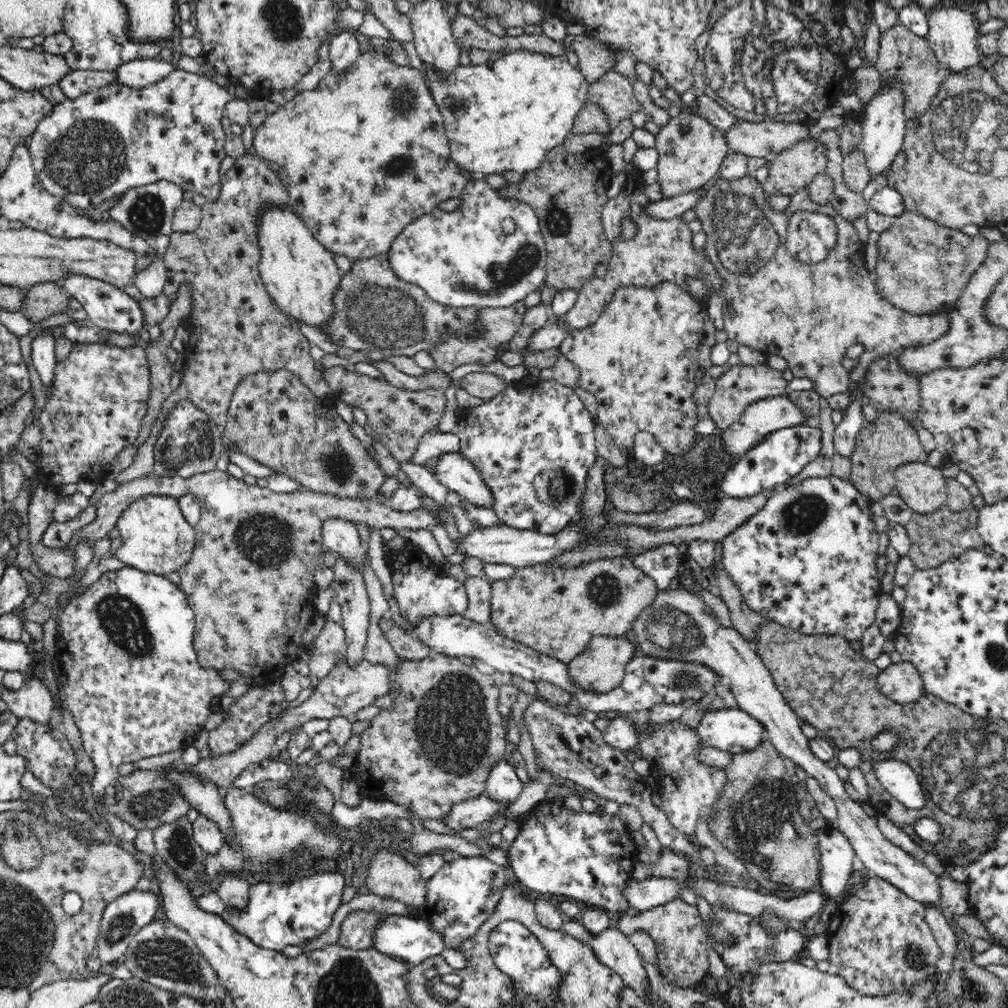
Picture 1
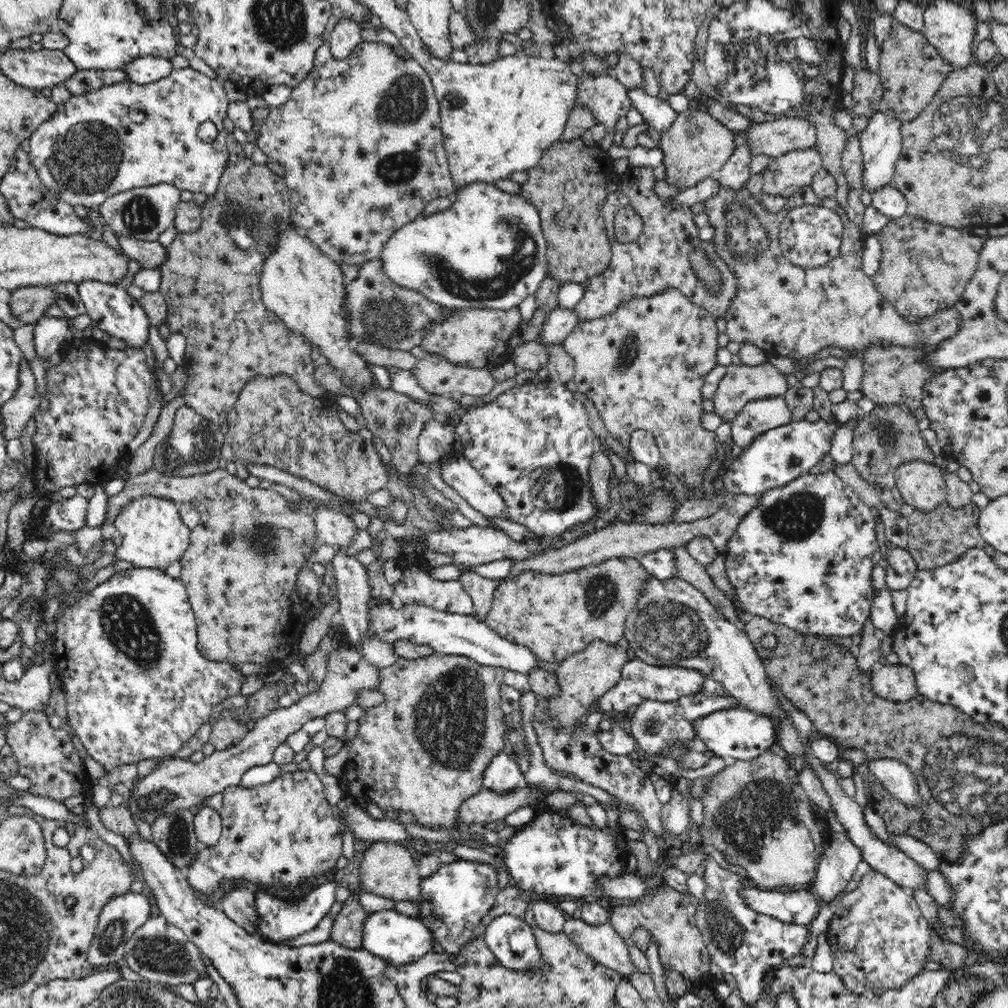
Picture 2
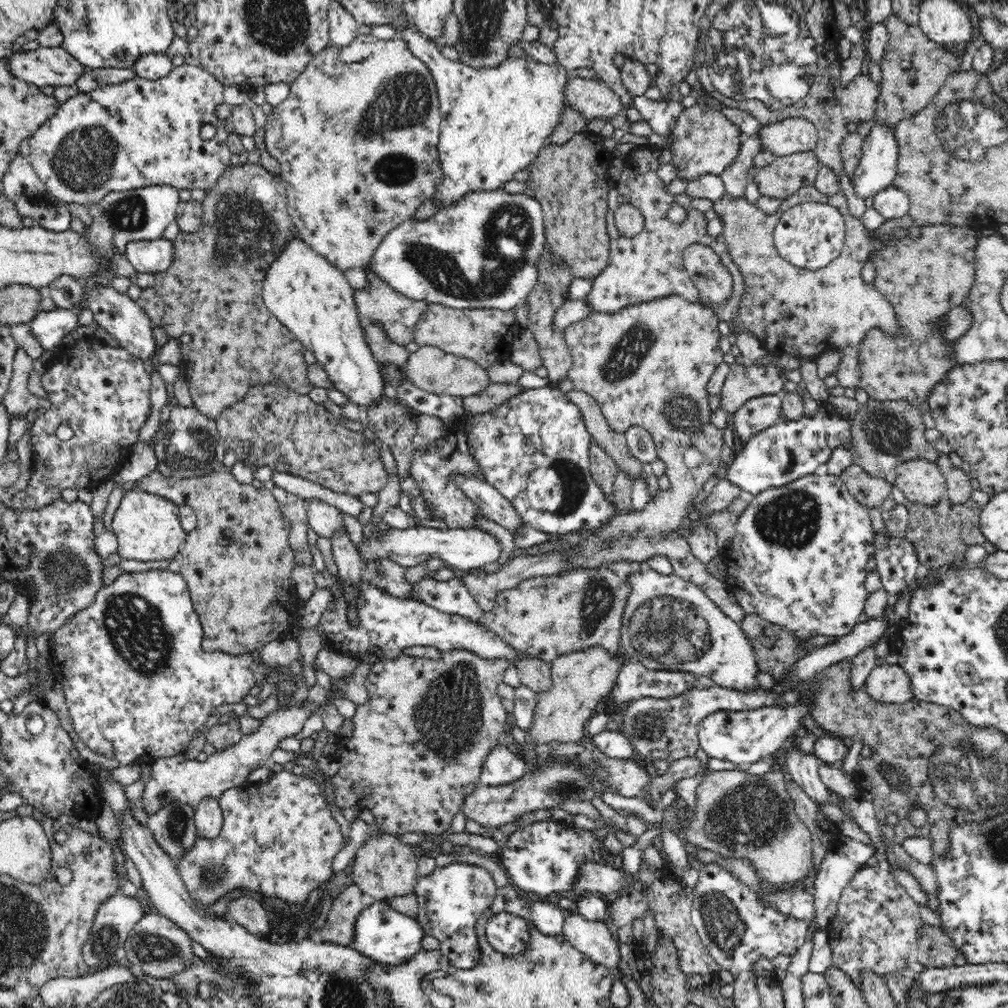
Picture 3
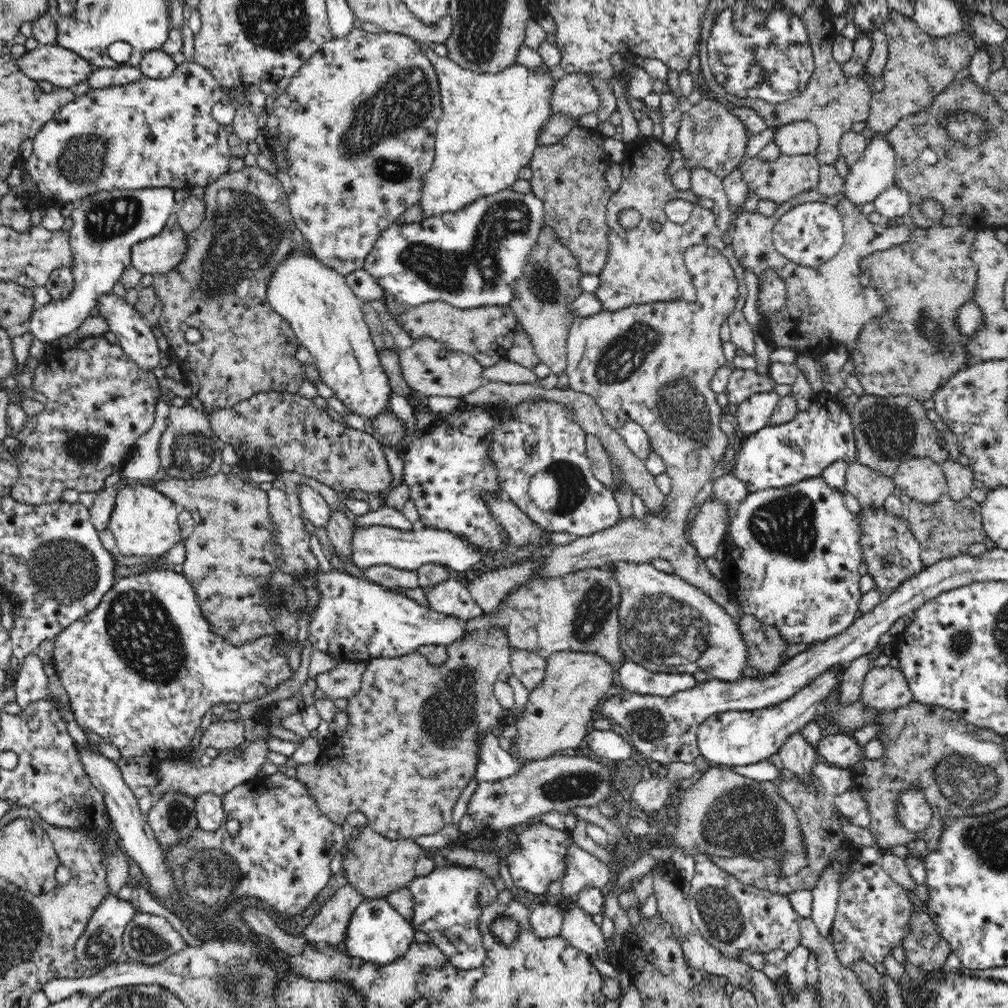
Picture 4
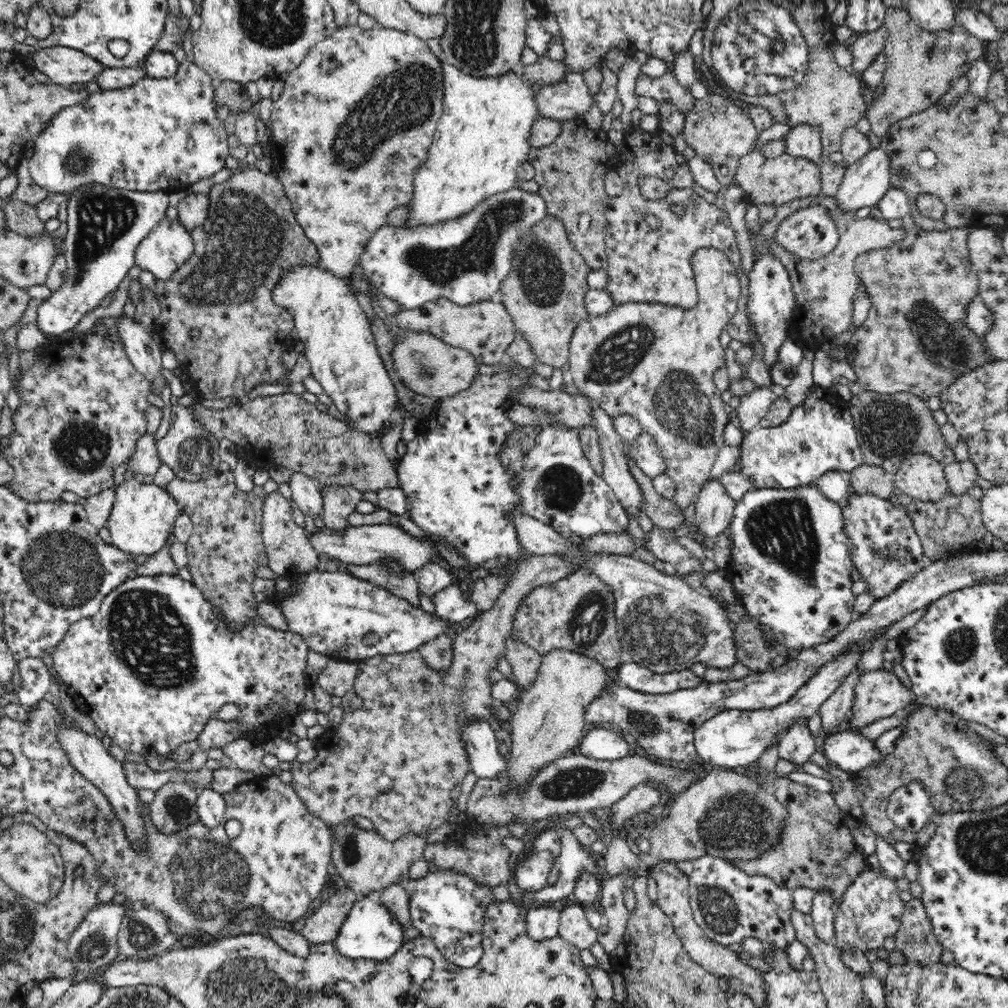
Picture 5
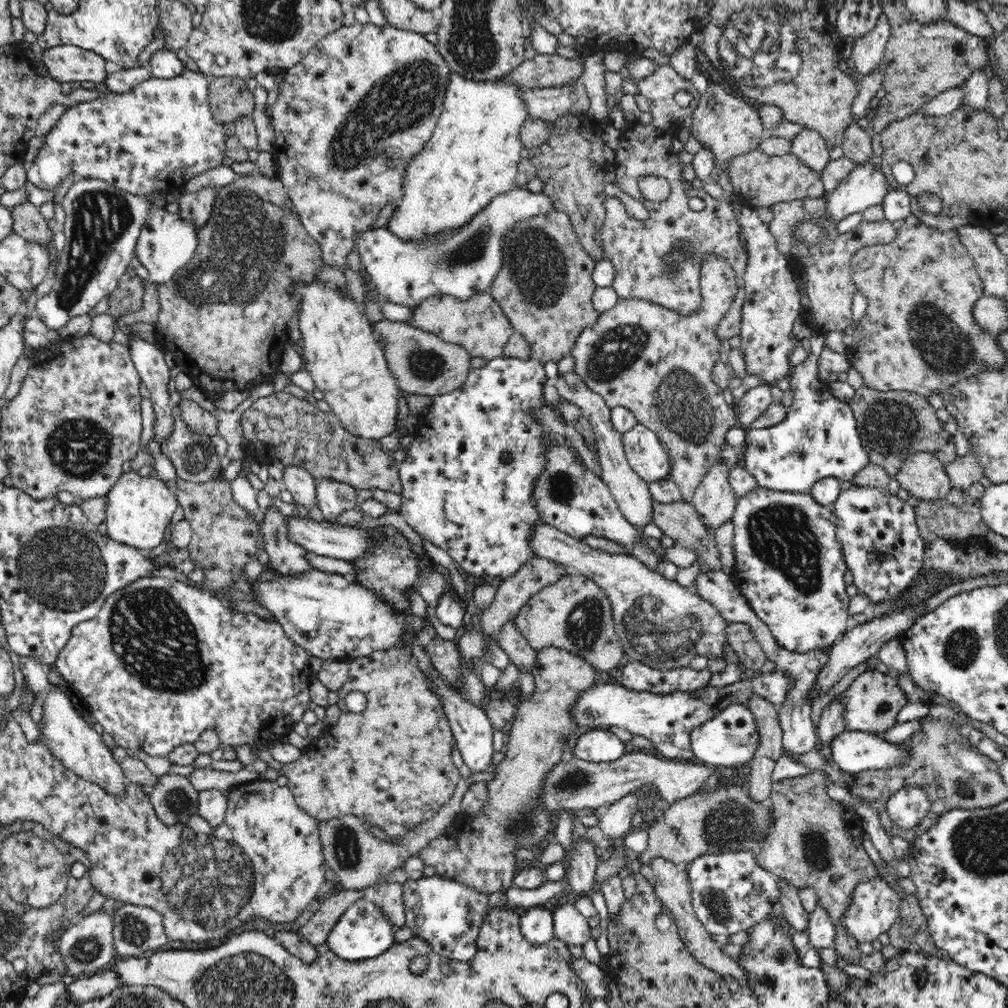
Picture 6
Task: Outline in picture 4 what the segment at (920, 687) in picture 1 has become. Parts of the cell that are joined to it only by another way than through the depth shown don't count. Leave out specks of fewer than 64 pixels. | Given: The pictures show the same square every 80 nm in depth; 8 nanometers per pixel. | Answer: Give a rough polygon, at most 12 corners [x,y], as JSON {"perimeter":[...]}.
{"perimeter":[[874,666],[861,699],[874,710],[913,700],[899,668]]}

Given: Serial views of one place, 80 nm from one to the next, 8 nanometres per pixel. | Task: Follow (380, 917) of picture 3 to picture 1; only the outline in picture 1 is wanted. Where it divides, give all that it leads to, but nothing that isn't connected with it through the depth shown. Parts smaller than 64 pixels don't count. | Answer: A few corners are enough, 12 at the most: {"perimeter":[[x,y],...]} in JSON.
{"perimeter":[[388,915],[372,948],[410,967],[438,956],[444,937],[420,918]]}

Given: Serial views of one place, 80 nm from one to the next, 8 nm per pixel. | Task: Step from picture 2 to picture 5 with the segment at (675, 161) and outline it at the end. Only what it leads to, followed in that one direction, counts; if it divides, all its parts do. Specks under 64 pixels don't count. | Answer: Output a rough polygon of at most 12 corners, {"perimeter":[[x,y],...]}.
{"perimeter":[[707,94],[685,113],[687,147],[720,184],[759,131],[742,105]]}

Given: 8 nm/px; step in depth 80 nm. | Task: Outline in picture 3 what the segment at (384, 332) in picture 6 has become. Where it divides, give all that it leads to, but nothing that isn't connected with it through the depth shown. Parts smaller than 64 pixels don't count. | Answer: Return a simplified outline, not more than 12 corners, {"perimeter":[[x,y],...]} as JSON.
{"perimeter":[[420,347],[402,370],[432,394],[467,397],[492,383],[478,363]]}

